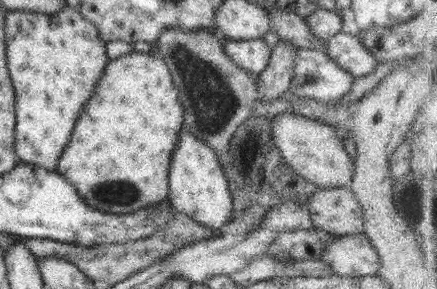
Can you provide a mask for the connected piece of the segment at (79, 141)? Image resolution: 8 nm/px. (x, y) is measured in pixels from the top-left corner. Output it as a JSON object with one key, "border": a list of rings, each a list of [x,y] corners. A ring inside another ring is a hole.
{"border":[[[127,53],[123,57],[117,59],[110,59],[107,67],[103,72],[101,81],[97,83],[95,95],[85,103],[81,108],[81,119],[77,119],[72,137],[69,138],[67,147],[63,150],[63,155],[59,159],[57,165],[57,173],[72,183],[81,196],[81,199],[89,206],[96,208],[97,211],[104,211],[105,213],[115,214],[130,214],[139,209],[144,209],[149,205],[159,203],[161,200],[167,199],[169,195],[168,173],[171,169],[171,159],[173,159],[174,149],[178,142],[178,135],[184,127],[183,106],[177,88],[173,86],[171,72],[165,62],[157,57],[154,53]]]}

